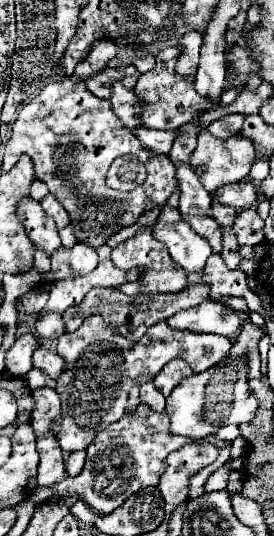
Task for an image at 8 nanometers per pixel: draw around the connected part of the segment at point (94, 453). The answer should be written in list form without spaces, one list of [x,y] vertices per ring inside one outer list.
[[[137,405],[135,411],[125,413],[121,421],[109,425],[87,449],[85,469],[77,477],[67,477],[59,487],[61,497],[77,497],[87,503],[99,515],[107,515],[115,511],[129,495],[137,493],[143,487],[157,485],[159,475],[165,467],[165,457],[181,449],[183,445],[193,443],[189,437],[179,437],[169,431],[169,417],[167,413],[157,413],[149,409],[149,405]]]

